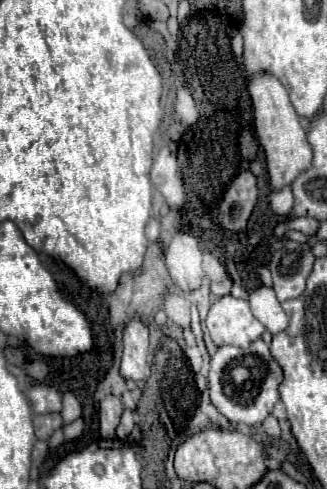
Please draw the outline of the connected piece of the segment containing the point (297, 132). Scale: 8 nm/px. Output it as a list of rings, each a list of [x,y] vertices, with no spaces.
[[[261,73],[257,77],[251,77],[247,81],[249,95],[253,101],[253,115],[255,115],[255,133],[259,137],[259,143],[265,149],[267,159],[267,171],[269,171],[269,183],[275,191],[291,185],[299,173],[307,171],[311,165],[311,147],[307,143],[307,133],[299,123],[299,117],[289,101],[289,95],[285,93],[285,87],[267,73]]]

